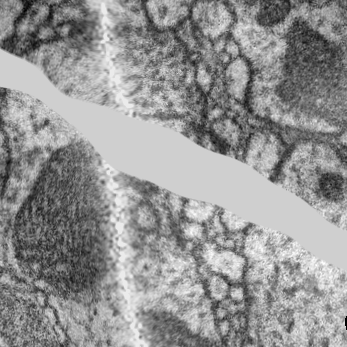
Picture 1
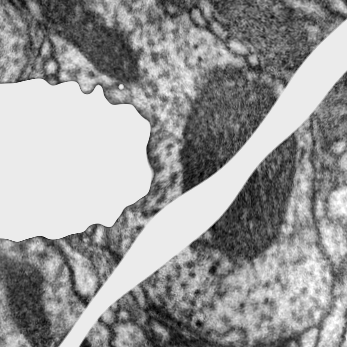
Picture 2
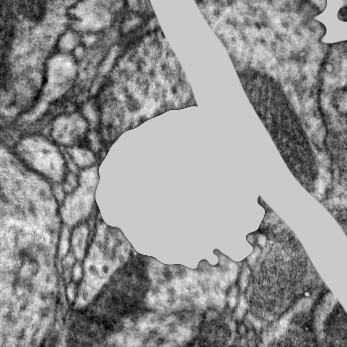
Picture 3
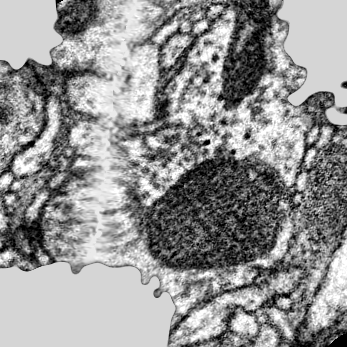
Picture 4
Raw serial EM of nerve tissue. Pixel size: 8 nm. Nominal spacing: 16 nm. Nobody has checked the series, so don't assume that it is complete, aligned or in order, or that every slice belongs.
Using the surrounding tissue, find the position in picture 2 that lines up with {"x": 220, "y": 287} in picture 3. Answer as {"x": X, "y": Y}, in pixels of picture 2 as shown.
{"x": 189, "y": 28}

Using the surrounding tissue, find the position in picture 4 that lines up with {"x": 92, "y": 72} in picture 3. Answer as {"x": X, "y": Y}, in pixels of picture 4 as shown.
{"x": 41, "y": 182}

